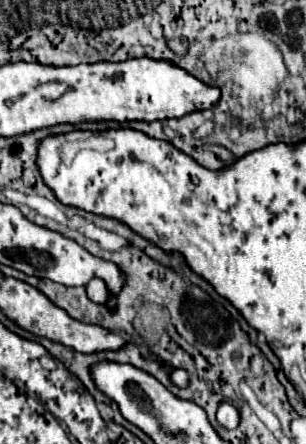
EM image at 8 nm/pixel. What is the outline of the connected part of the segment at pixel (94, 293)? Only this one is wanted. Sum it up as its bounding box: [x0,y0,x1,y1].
[86,277,108,303]

